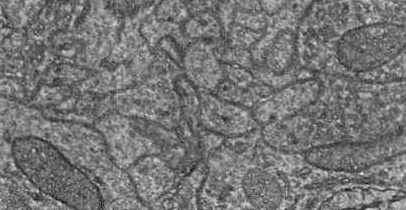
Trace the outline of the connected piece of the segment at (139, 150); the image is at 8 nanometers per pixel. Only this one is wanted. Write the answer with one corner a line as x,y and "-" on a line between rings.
55,106
44,107
42,108
42,112
43,115
50,120
82,123
87,126
91,126
100,132
105,139
111,160
122,170
127,171
143,156
162,155
161,146
154,139
143,133
137,126
135,126
135,120
132,117
122,115
116,110
107,114
103,118
97,118
94,113
80,114
75,110
58,111

